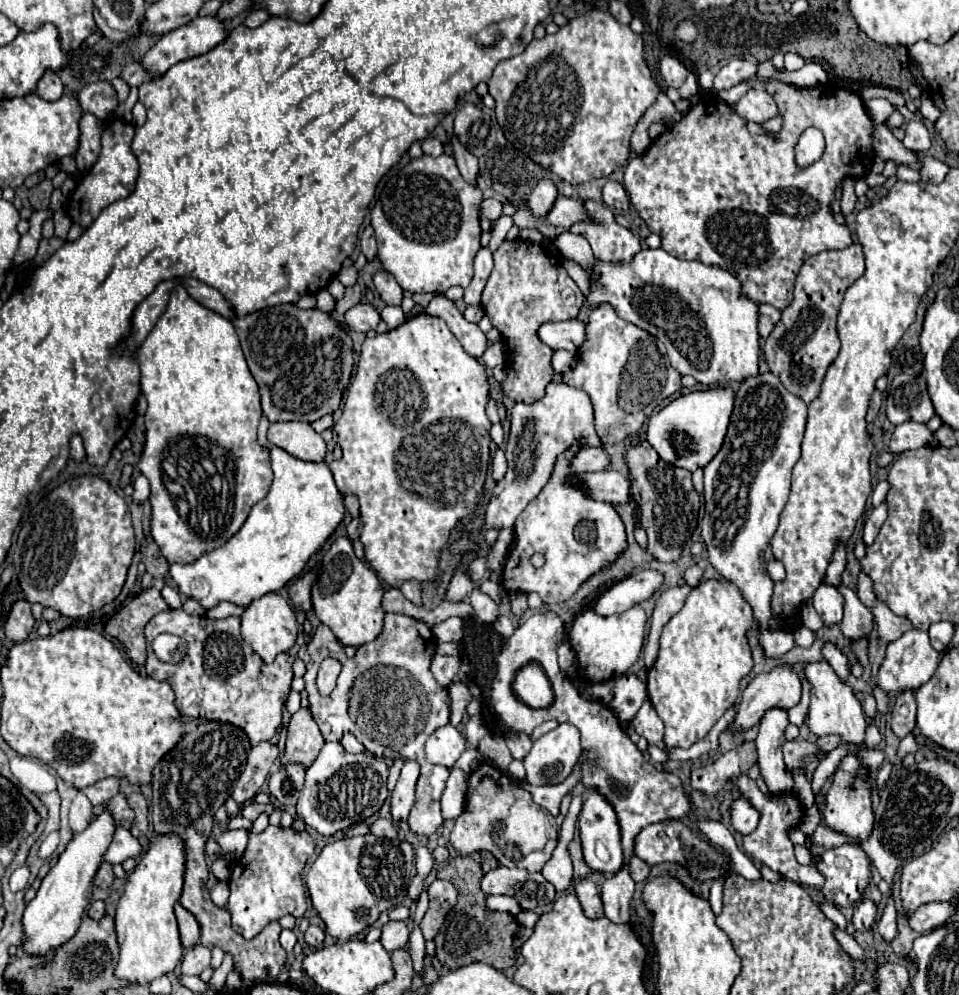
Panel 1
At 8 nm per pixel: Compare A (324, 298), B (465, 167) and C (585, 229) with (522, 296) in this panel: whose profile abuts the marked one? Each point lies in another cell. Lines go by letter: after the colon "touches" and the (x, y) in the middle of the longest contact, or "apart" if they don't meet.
A: apart
B: apart
C: apart

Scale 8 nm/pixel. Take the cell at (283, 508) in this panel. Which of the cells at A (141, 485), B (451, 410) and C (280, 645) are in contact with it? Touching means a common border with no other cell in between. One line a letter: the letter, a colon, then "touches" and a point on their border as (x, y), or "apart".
A: apart
B: touches (334, 481)
C: touches (262, 596)

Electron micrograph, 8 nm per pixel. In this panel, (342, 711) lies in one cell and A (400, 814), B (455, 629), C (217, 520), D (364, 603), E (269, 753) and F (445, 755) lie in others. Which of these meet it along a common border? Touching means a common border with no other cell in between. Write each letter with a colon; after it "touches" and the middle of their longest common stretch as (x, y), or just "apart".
A: touches (415, 785)
B: touches (433, 636)
C: apart
D: touches (376, 636)
E: apart
F: touches (425, 751)

